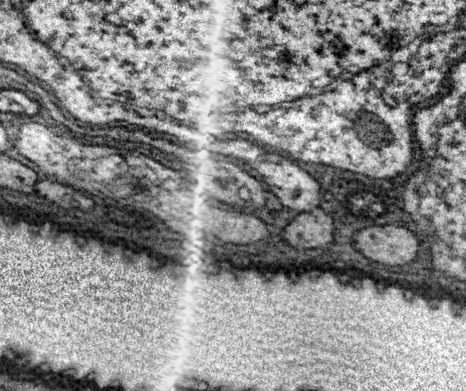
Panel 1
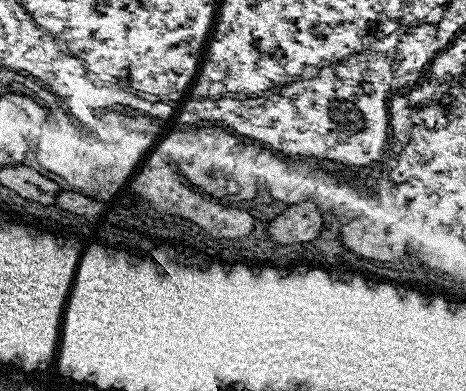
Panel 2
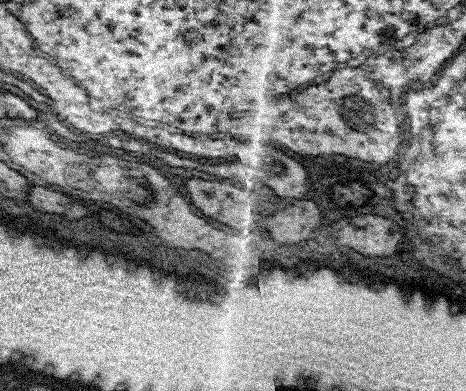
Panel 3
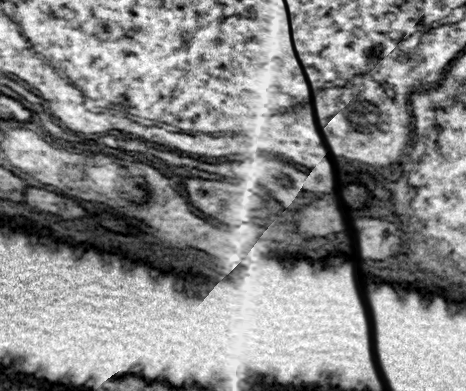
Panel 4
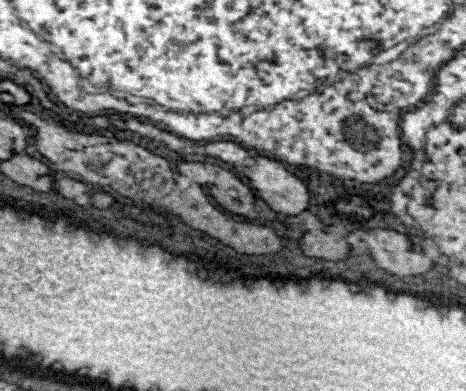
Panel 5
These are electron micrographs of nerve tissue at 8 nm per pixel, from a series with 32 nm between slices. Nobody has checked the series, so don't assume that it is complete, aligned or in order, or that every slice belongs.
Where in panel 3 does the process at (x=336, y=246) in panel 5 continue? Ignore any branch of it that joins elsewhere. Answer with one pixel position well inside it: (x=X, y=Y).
(x=290, y=226)

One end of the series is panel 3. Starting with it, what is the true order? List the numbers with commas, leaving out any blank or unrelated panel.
3, 4, 2, 1, 5

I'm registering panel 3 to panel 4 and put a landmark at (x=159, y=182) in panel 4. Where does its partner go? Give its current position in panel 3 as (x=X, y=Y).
(x=162, y=182)

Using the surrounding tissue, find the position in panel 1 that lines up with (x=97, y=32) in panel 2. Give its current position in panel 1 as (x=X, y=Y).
(x=99, y=50)

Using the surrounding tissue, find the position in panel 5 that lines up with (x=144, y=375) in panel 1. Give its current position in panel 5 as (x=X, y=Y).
(x=157, y=372)

